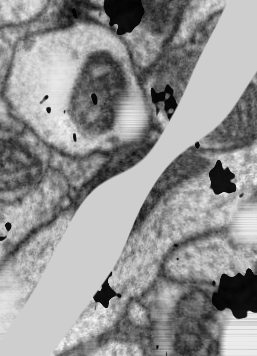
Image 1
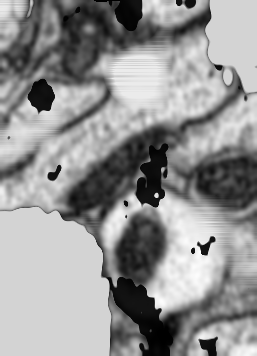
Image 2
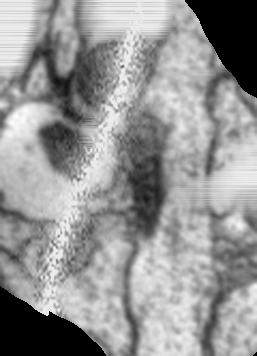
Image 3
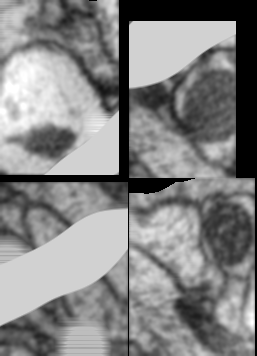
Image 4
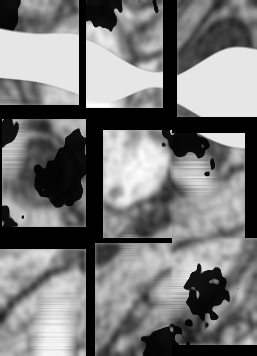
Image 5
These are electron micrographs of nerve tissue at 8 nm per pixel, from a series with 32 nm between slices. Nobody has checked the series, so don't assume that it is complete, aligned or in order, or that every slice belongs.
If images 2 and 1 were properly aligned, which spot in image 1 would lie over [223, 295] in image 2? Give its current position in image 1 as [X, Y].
[13, 49]

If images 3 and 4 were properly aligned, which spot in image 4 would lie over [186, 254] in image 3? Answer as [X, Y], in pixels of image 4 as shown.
[136, 314]

